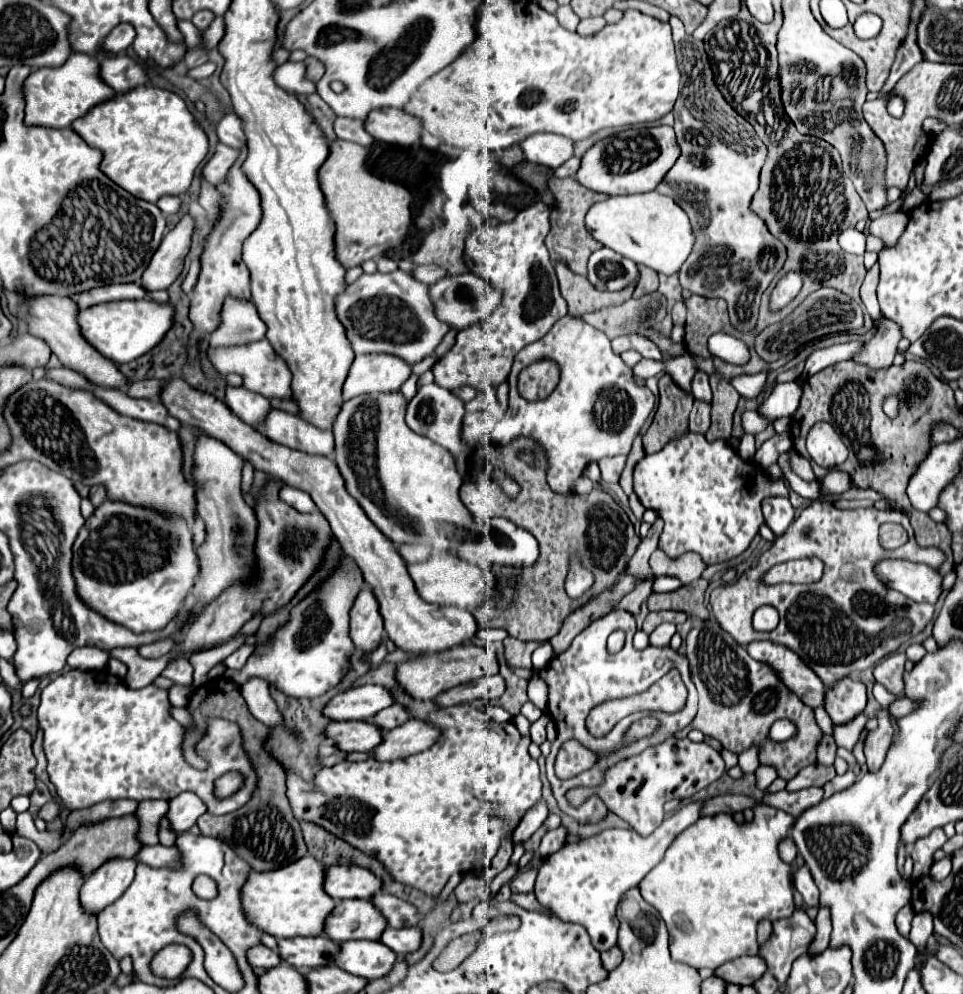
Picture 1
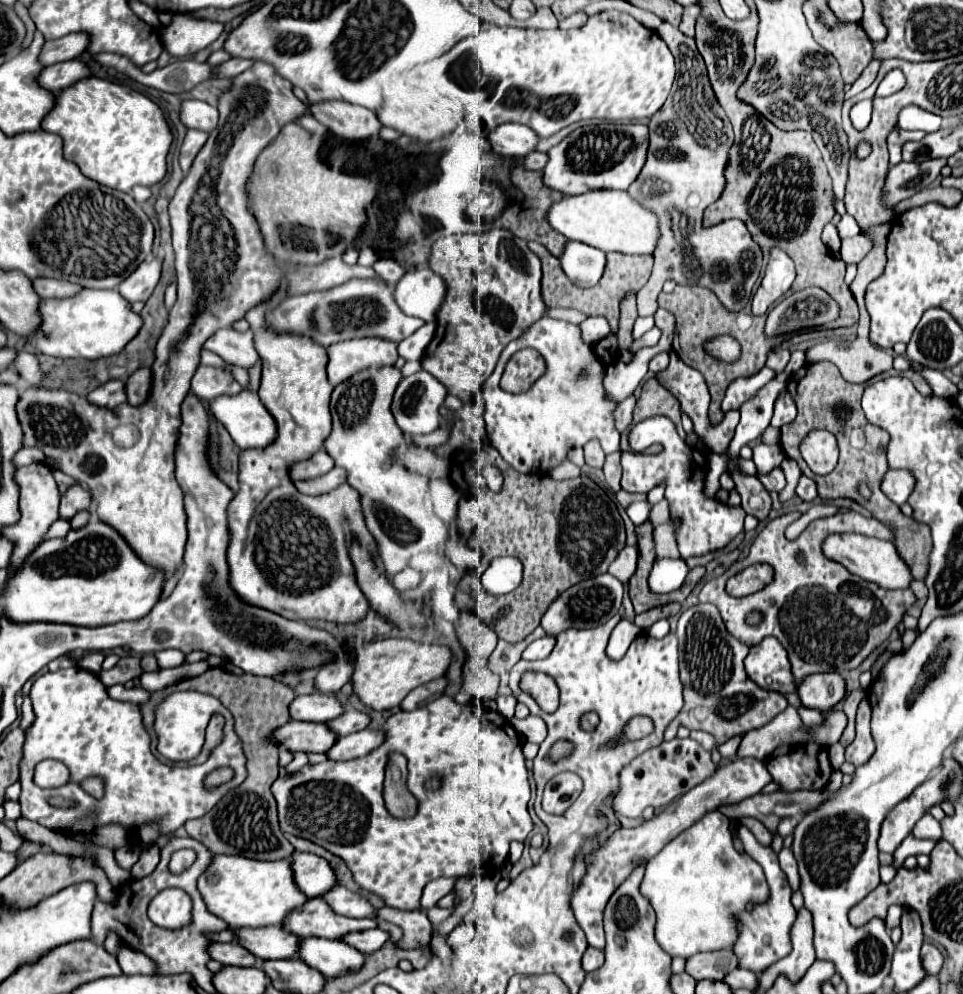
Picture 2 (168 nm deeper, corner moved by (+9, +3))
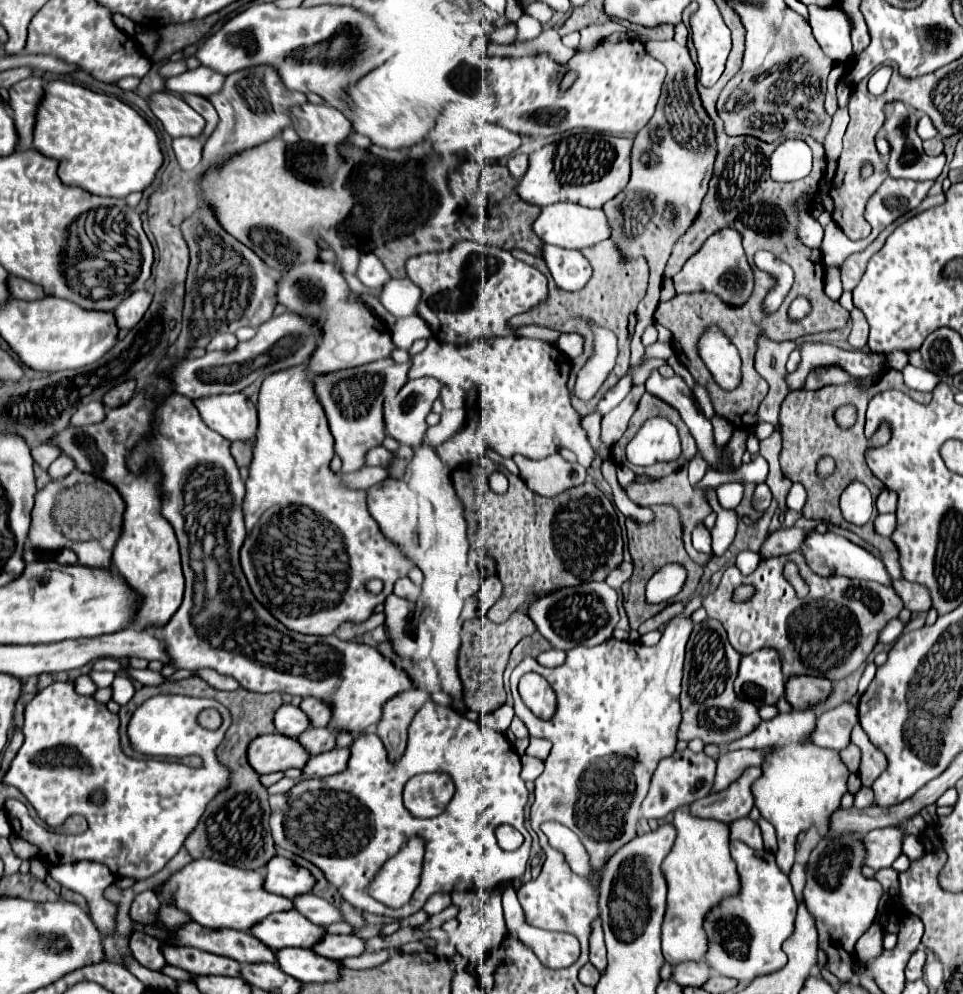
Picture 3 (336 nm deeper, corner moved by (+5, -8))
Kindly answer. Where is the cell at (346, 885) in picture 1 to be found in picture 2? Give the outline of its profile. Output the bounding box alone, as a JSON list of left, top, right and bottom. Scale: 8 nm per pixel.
[292,852,336,898]

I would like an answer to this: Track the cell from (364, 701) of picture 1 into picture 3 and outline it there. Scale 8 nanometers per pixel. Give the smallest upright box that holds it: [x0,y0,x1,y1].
[274,705,310,737]

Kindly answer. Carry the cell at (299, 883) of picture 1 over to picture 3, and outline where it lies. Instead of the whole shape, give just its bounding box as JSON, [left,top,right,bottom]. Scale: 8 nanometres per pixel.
[154,859,294,931]

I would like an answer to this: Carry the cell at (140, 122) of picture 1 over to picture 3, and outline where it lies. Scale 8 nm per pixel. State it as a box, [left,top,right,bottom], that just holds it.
[34,81,162,197]

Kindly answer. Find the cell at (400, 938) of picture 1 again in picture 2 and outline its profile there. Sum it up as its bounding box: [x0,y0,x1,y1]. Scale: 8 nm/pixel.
[342,928,390,954]

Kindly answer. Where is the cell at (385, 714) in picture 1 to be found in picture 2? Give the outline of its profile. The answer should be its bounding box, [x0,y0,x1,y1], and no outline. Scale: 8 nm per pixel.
[328,710,372,736]

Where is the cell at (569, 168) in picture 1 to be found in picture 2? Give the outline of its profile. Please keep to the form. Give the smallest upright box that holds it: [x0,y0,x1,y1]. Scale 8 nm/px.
[524,152,546,170]

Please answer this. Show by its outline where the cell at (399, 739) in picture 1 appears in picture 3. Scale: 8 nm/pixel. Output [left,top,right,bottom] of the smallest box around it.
[300,749,350,779]

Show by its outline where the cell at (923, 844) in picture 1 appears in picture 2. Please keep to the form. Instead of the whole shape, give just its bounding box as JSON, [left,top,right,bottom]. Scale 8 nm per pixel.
[912,814,942,840]

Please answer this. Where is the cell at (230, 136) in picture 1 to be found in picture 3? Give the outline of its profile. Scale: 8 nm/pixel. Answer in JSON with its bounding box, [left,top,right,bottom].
[148,93,206,137]

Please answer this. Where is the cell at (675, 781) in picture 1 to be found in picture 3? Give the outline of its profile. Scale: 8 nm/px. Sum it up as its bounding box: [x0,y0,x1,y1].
[642,749,716,819]

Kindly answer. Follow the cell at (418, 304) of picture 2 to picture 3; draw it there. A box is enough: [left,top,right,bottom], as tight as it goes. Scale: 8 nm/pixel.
[380,279,422,317]

